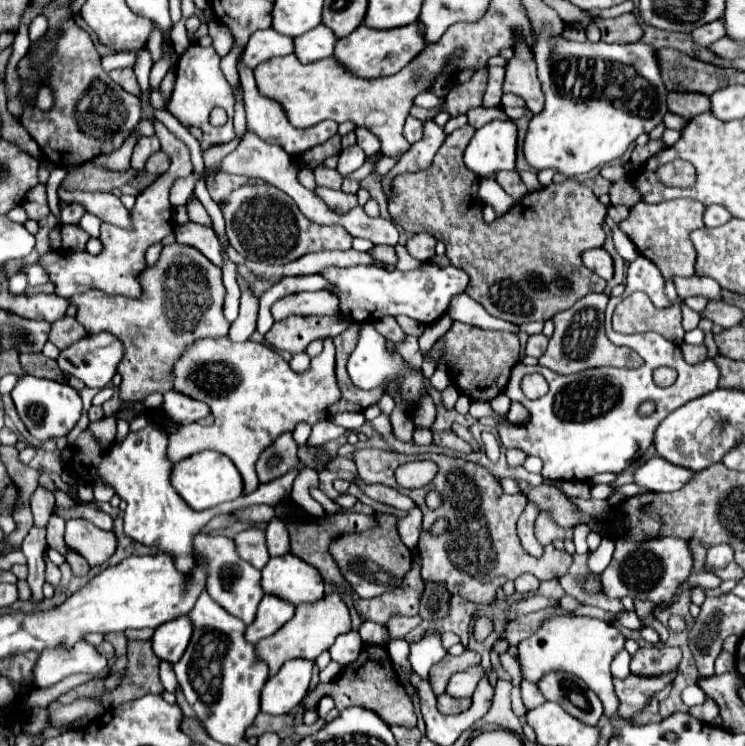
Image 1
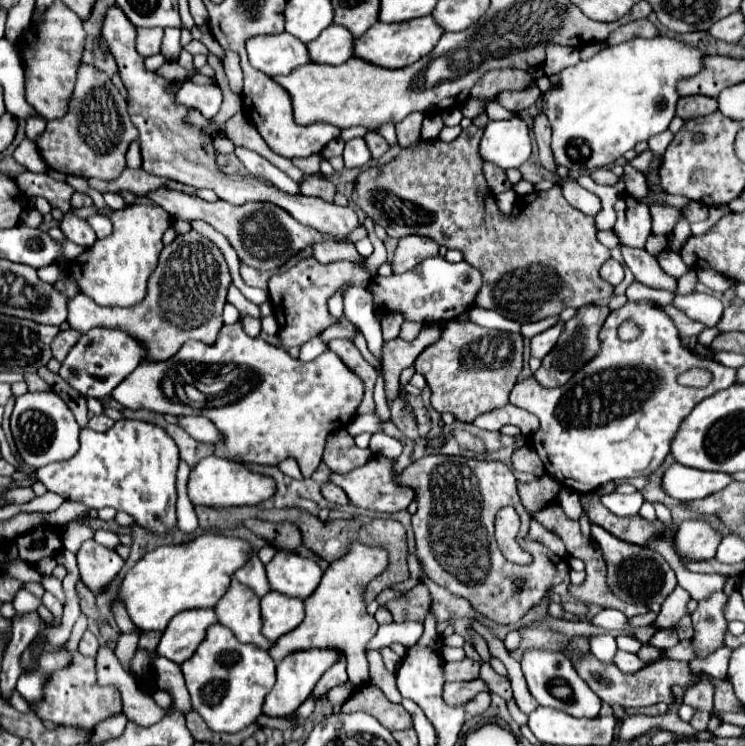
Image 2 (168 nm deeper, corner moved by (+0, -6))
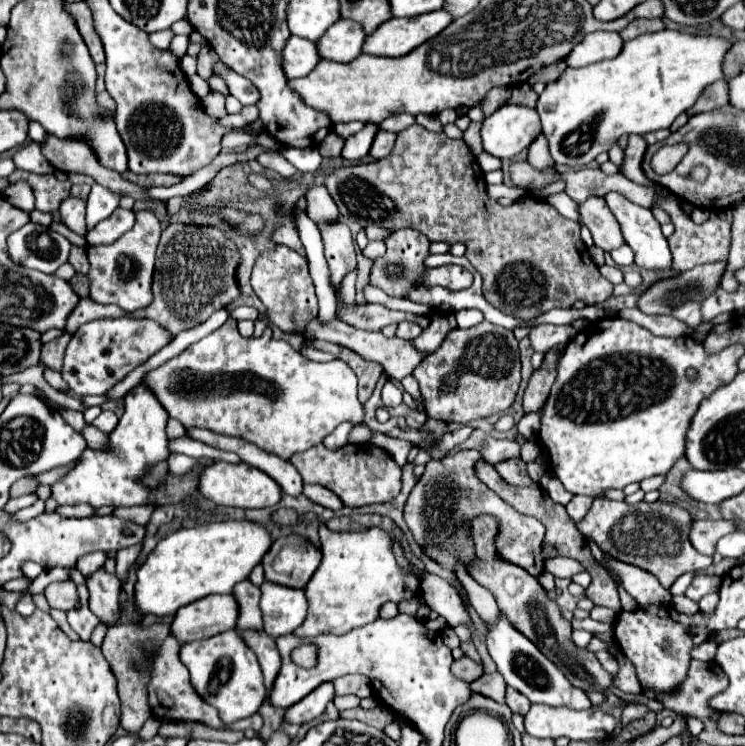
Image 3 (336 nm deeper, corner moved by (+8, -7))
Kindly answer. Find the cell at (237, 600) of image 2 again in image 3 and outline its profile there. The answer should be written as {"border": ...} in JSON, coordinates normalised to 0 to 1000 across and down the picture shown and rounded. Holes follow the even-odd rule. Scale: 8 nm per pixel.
{"border":[[[319,846],[325,851],[325,857],[333,862],[333,867],[344,875],[346,886],[349,886],[349,894],[352,894],[352,902],[354,902],[354,918],[357,918],[357,929],[362,932],[365,926],[365,918],[370,913],[370,905],[379,894],[376,889],[376,875],[370,870],[370,862],[368,857],[362,857],[357,849],[330,849],[330,846]]]}

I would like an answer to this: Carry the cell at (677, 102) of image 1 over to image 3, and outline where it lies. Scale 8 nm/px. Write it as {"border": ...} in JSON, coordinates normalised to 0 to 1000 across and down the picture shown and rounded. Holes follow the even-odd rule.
{"border":[[[964,109],[958,114],[953,114],[921,151],[934,154],[934,151],[956,149],[956,146],[964,146],[964,143],[972,143],[972,141],[977,141],[977,111]]]}

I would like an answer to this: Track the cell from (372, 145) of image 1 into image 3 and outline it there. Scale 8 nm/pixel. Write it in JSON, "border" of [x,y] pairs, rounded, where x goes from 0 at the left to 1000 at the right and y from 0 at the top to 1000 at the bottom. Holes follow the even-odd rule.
{"border":[[[507,176],[502,192],[499,192],[499,200],[497,200],[497,208],[502,213],[513,213],[513,210],[521,210],[523,208],[523,200],[529,200],[529,189],[532,189],[532,181],[523,178],[523,176]]]}

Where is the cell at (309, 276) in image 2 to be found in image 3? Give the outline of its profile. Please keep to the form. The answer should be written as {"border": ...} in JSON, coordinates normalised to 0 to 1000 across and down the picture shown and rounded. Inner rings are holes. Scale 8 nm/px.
{"border":[[[373,328],[362,336],[349,339],[341,353],[336,382],[354,406],[362,430],[384,446],[403,446],[403,441],[427,422],[427,401],[413,366],[413,350],[389,331]]]}

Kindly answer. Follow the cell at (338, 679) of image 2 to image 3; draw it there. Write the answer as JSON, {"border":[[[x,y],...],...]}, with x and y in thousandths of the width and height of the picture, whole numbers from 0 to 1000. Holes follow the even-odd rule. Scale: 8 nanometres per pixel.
{"border":[[[435,916],[427,924],[421,924],[421,929],[416,929],[413,934],[408,934],[397,945],[387,948],[384,956],[381,956],[381,966],[392,969],[392,972],[413,969],[413,966],[430,961],[435,956],[438,945],[446,937],[448,937],[448,921],[446,921],[446,916]]]}

